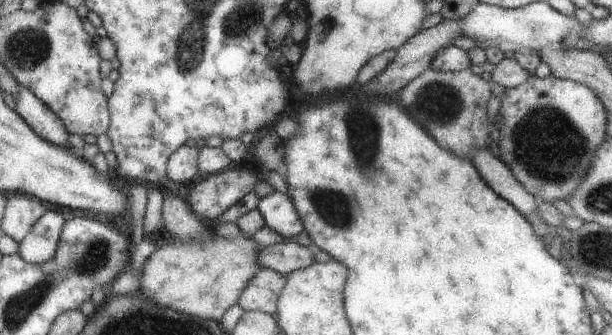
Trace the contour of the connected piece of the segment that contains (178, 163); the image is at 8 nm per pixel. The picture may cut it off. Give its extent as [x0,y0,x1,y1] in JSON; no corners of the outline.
[165,144,200,183]

